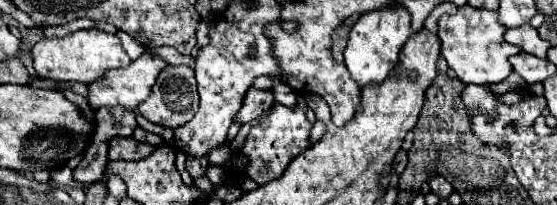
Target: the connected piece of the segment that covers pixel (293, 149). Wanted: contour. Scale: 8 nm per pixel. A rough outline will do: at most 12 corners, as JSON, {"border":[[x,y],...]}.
{"border":[[306,102],[274,104],[242,146],[246,178],[266,184],[310,146]]}

